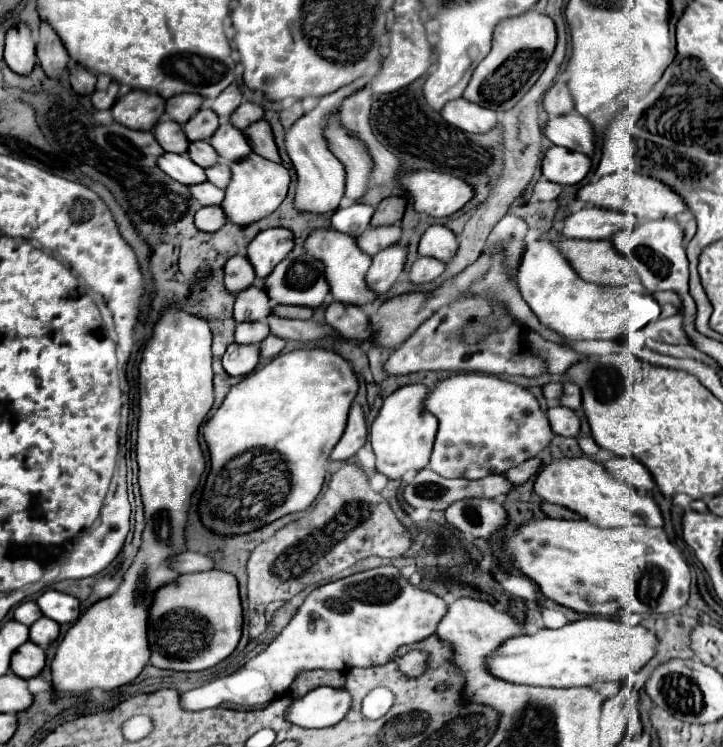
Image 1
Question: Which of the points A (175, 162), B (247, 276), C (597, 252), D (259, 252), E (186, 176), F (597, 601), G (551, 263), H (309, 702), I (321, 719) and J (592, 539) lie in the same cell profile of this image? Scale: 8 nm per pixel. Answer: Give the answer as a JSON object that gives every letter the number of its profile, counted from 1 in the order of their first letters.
{"A":1,"B":2,"C":3,"D":4,"E":1,"F":5,"G":6,"H":7,"I":7,"J":5}

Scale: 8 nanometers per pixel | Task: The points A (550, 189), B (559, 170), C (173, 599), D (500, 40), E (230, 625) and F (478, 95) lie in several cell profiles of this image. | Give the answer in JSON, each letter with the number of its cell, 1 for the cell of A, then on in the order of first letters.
{"A":1,"B":2,"C":3,"D":4,"E":3,"F":4}

